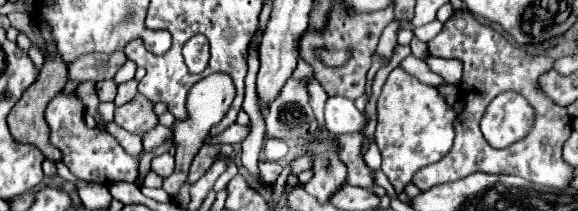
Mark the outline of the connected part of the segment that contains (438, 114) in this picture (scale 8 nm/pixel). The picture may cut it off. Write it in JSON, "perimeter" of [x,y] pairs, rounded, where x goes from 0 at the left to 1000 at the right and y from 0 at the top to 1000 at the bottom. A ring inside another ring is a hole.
{"perimeter":[[[685,318],[671,355],[661,441],[651,479],[651,621],[647,678],[661,725],[661,810],[682,877],[685,915],[713,858],[716,820],[730,791],[761,763],[785,668],[789,526],[772,488],[754,412],[720,384],[720,365]]]}

